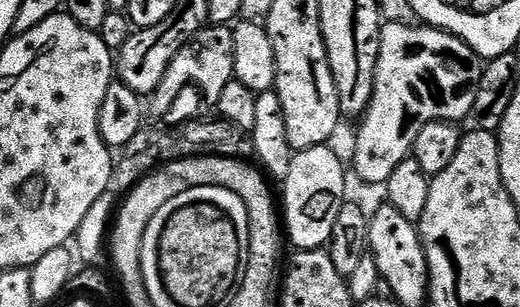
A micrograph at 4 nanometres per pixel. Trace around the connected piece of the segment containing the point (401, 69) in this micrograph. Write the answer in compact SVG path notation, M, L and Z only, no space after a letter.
M395 23L385 24L383 28L381 28L380 50L376 53L374 64L376 64L376 74L372 77L372 102L368 105L368 114L365 115L364 122L360 125L360 134L356 137L356 150L352 153L352 165L356 168L357 175L360 176L366 184L383 186L390 179L394 167L398 167L398 163L409 160L418 135L422 131L422 127L426 127L435 121L460 123L471 114L472 108L474 107L474 99L476 98L476 91L480 84L480 77L484 74L484 65L482 64L482 58L480 58L461 37L455 37L453 33L445 33L443 29L398 25Z

